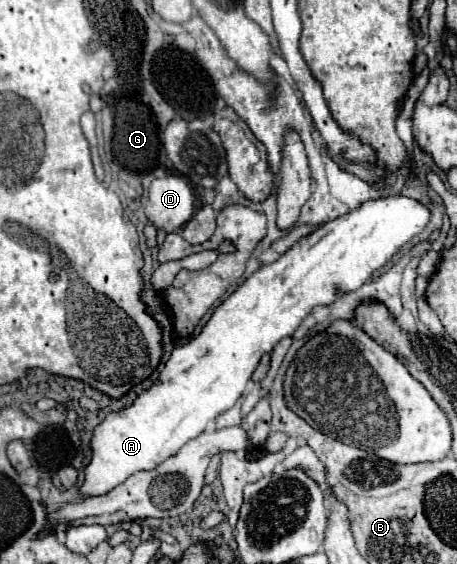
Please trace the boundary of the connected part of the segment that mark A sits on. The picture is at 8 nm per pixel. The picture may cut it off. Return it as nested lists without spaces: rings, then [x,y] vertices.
[[[383,197],[383,199],[367,201],[367,203],[363,203],[361,207],[353,209],[351,213],[347,213],[347,215],[343,215],[343,217],[337,217],[337,219],[327,221],[325,225],[321,225],[321,227],[319,227],[317,231],[313,231],[309,237],[301,239],[297,245],[293,245],[289,251],[285,251],[275,263],[265,265],[263,269],[257,269],[241,287],[235,289],[235,293],[231,293],[231,295],[215,309],[215,313],[211,315],[211,319],[207,321],[207,325],[203,327],[203,331],[201,331],[197,337],[193,337],[189,343],[185,343],[185,345],[181,345],[181,347],[175,347],[175,351],[171,353],[171,357],[169,357],[169,361],[167,361],[167,365],[165,365],[165,369],[163,369],[163,373],[161,373],[161,377],[159,377],[159,381],[157,381],[155,385],[151,385],[143,395],[139,395],[137,401],[135,401],[131,407],[123,409],[121,413],[111,413],[109,417],[105,417],[105,421],[103,421],[101,425],[97,425],[95,437],[93,437],[93,441],[91,441],[91,445],[93,445],[93,459],[91,459],[91,463],[89,463],[87,469],[85,469],[85,483],[81,485],[81,493],[83,493],[83,495],[89,495],[89,497],[109,493],[113,487],[117,487],[119,483],[123,483],[123,481],[125,481],[127,477],[131,477],[133,473],[143,471],[143,469],[155,469],[161,461],[165,461],[167,457],[175,455],[187,441],[191,441],[193,437],[201,435],[201,433],[205,431],[205,427],[207,427],[209,421],[213,421],[219,413],[231,409],[231,407],[241,399],[241,395],[243,395],[243,391],[245,391],[245,385],[247,385],[247,381],[251,379],[251,375],[253,375],[253,371],[255,371],[255,367],[257,367],[257,363],[259,363],[259,359],[261,359],[263,353],[271,353],[273,347],[275,347],[283,337],[293,335],[293,331],[295,331],[295,329],[299,327],[299,323],[311,313],[311,309],[313,309],[315,305],[329,305],[329,303],[333,303],[333,301],[337,299],[337,291],[353,291],[353,289],[361,287],[361,285],[363,285],[377,269],[381,269],[405,243],[409,243],[411,237],[415,237],[415,235],[427,225],[427,221],[429,221],[429,209],[423,207],[423,205],[419,205],[419,203],[413,201],[413,199],[407,199],[407,197]]]

